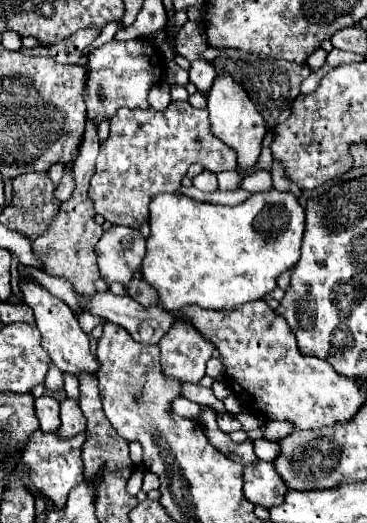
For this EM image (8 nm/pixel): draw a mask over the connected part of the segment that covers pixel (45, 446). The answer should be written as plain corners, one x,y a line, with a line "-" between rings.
38,429
28,437
28,443
22,451
22,461
30,471
32,485
40,495
50,497
56,507
64,507
68,491
84,481
84,467
80,459
82,443
84,443
84,433
70,439
58,439
56,433
42,433

